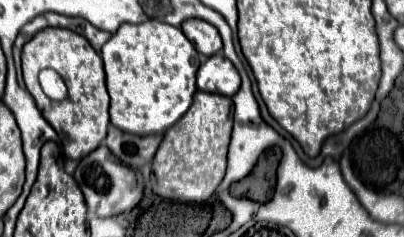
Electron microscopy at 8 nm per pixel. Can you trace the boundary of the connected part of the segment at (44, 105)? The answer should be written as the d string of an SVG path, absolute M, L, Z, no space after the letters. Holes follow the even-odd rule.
M44 28L30 42L24 44L22 72L24 72L26 90L34 96L36 106L42 112L42 116L58 132L64 144L66 156L72 160L80 160L88 156L90 152L94 152L106 138L106 132L110 126L110 116L108 116L110 98L106 92L106 84L104 84L102 58L96 54L94 48L90 48L90 42L66 28ZM42 68L54 68L64 78L68 86L66 100L54 102L46 98L46 94L42 92L38 84L38 72Z

